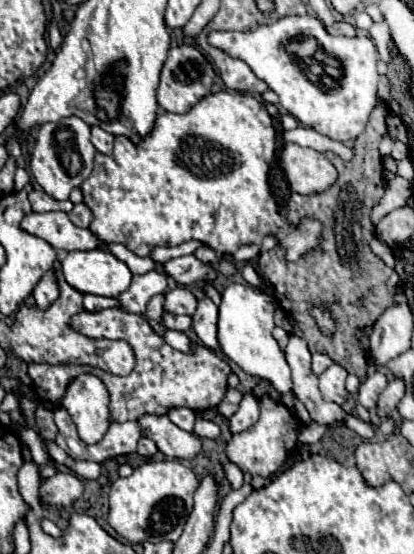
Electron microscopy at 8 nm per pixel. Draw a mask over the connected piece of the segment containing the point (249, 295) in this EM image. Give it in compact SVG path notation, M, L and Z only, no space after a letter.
M228 285L226 291L222 293L222 303L220 303L218 341L220 341L222 353L228 359L232 359L236 365L240 365L246 373L272 381L282 395L282 403L288 409L292 409L290 369L284 359L284 353L280 351L276 339L272 337L274 311L276 311L276 301L264 291L252 289L250 285Z

